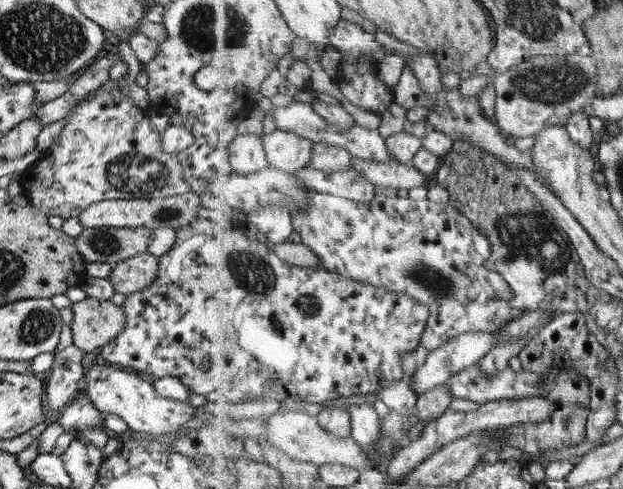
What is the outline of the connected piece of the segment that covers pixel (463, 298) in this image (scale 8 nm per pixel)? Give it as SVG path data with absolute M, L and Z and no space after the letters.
M382 186L376 188L378 192L375 199L367 202L359 202L336 194L316 193L311 197L312 207L293 211L293 224L295 231L300 233L302 242L318 254L321 267L364 284L408 294L431 309L431 316L419 348L414 352L408 352L403 359L404 374L412 377L426 364L428 357L436 349L454 337L474 331L492 333L508 321L516 319L520 311L514 309L508 301L500 299L498 291L488 283L486 279L488 269L484 267L484 263L490 259L492 253L490 240L472 227L468 217L458 213L448 202L402 199L398 197L396 188Z

